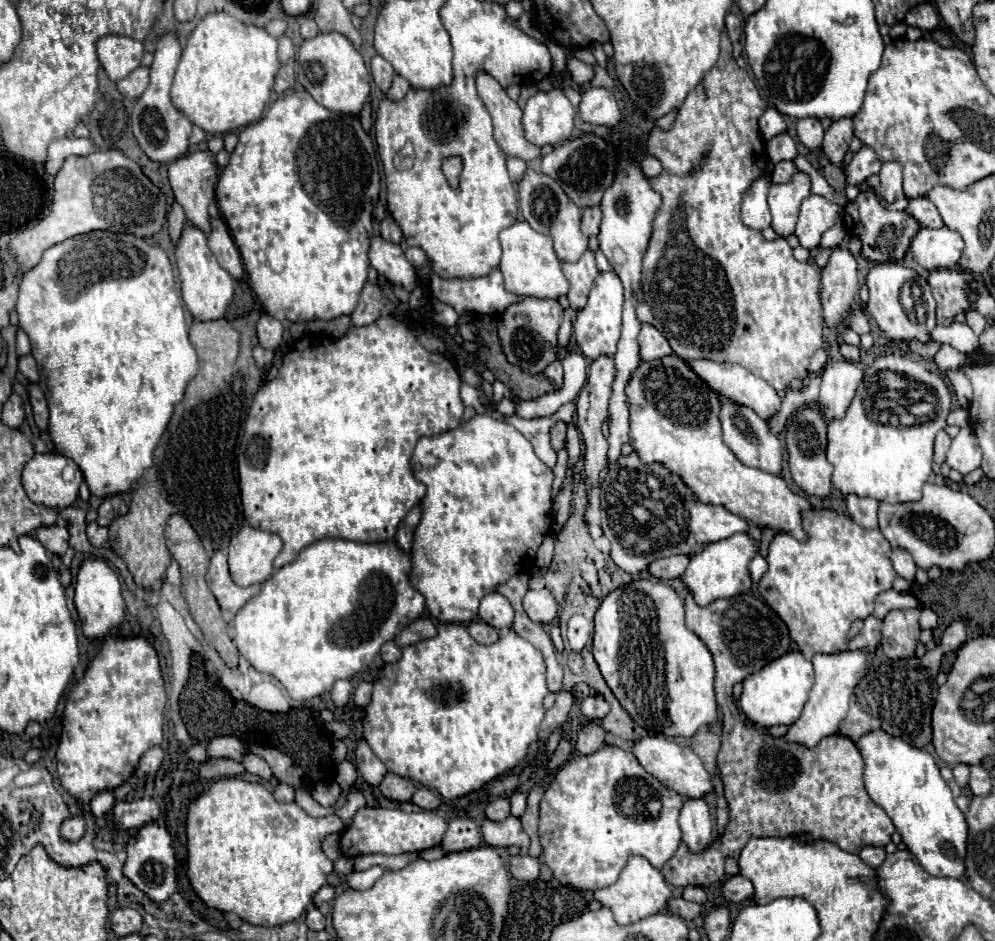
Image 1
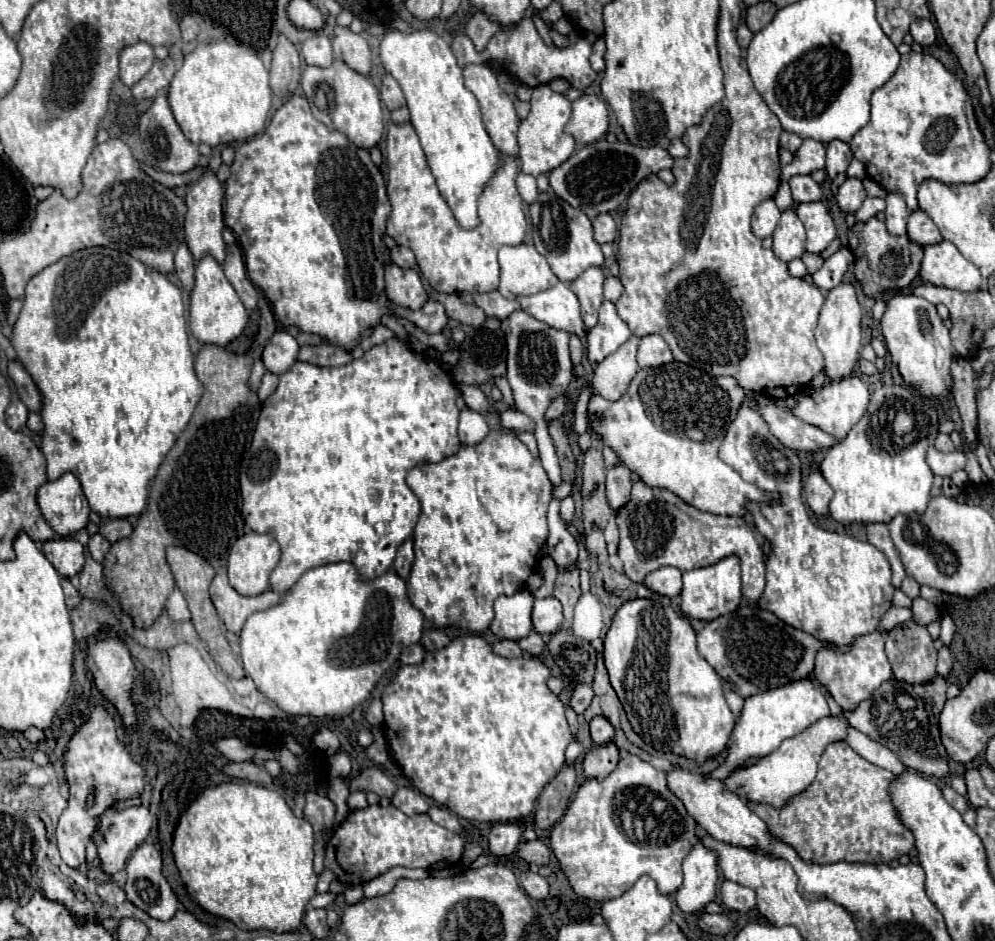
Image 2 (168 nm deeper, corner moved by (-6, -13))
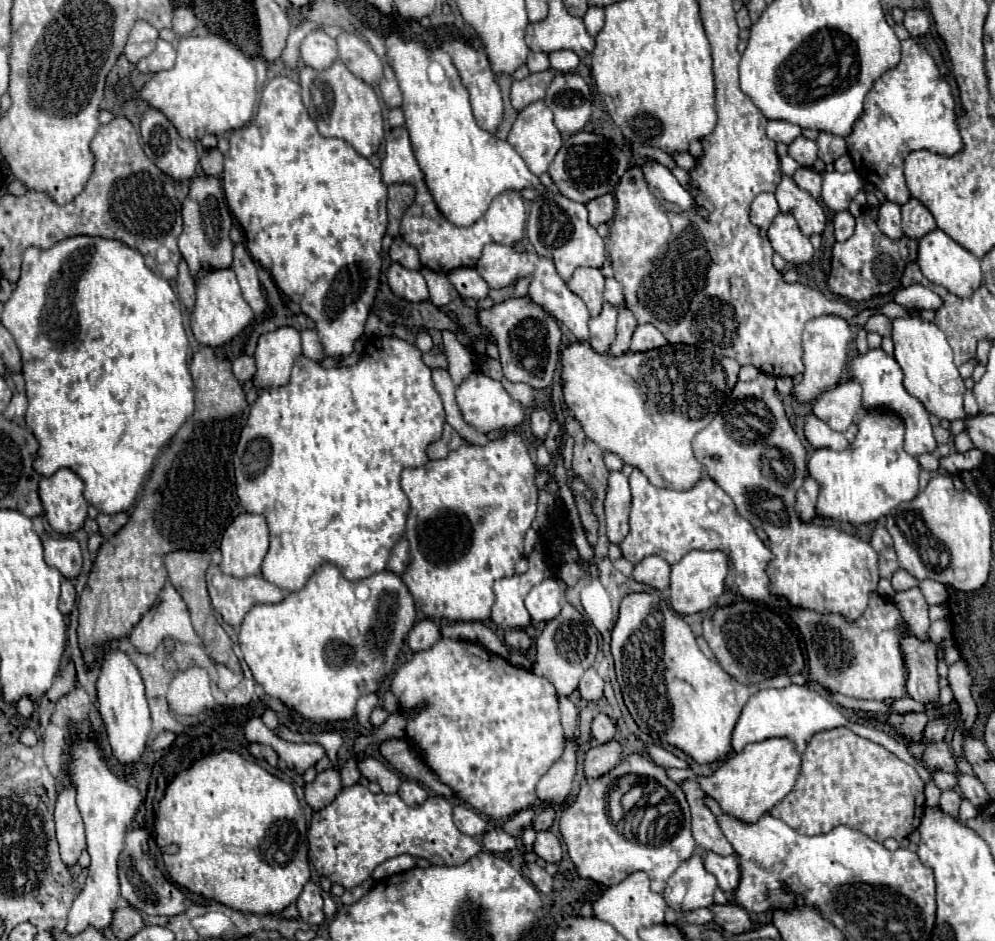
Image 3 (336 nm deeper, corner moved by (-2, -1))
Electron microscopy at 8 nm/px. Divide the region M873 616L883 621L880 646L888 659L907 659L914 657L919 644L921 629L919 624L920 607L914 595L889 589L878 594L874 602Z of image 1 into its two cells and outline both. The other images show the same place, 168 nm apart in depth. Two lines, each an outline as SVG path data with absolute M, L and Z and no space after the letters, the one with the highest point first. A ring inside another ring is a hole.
M889 589L878 594L874 602L873 616L876 616L878 620L883 621L886 614L891 612L891 610L919 608L919 602L914 595Z
M898 609L891 610L883 619L881 628L880 646L888 659L907 659L914 657L915 648L919 644L921 629L919 624L919 609Z

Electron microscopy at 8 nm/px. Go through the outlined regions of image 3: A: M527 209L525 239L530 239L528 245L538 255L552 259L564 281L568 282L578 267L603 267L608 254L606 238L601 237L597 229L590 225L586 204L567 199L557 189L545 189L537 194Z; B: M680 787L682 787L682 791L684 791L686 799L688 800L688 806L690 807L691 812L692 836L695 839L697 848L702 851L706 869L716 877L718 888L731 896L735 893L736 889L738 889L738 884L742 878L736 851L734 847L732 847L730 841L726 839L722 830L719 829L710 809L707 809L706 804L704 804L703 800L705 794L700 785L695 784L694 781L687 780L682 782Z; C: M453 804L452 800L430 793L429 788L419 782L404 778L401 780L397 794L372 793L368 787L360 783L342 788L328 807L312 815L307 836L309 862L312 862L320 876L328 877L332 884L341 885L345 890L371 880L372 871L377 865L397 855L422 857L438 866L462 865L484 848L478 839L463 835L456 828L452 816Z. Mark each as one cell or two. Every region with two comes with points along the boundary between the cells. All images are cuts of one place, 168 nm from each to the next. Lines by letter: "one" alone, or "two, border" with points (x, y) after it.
A: one
B: two, border (702, 851), (705, 849), (722, 856), (736, 856)
C: two, border (397, 793), (408, 805), (421, 803), (430, 793)

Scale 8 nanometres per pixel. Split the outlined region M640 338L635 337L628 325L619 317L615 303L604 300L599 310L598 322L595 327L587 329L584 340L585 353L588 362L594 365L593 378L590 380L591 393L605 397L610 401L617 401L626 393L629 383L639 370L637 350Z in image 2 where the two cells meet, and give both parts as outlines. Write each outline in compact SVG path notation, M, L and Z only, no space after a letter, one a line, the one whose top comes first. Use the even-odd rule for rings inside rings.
M604 300L599 310L598 322L595 327L587 329L584 340L588 362L596 365L620 348L628 341L632 332L628 325L619 317L615 303Z
M633 334L620 348L594 365L593 378L590 380L591 393L617 401L626 393L629 383L639 370L637 350L640 338Z

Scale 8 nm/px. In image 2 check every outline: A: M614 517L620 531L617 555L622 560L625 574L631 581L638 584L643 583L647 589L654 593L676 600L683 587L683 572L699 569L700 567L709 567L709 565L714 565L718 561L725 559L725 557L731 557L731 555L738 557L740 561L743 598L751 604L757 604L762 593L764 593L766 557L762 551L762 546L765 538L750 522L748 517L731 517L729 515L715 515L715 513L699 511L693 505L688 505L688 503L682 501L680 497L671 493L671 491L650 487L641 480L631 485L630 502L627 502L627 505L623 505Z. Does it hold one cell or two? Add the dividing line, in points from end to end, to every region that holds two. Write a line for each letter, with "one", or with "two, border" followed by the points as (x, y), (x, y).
A: two, border (683, 571), (675, 566), (662, 566), (650, 572), (643, 579), (643, 582)

